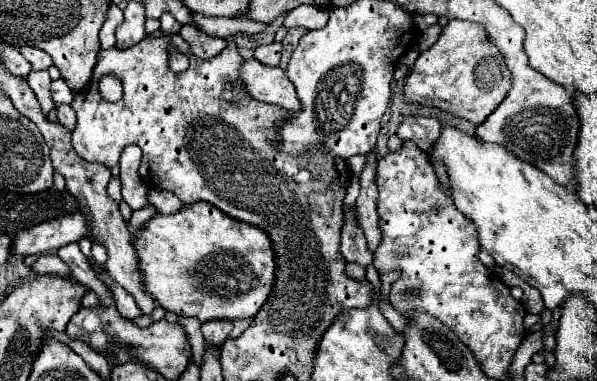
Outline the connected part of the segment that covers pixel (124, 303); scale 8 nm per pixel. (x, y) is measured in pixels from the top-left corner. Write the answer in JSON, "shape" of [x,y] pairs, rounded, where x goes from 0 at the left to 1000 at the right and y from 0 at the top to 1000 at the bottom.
{"shape":[[[157,703],[161,724],[186,761],[186,772],[189,772],[189,787],[193,787],[193,803],[196,803],[196,814],[199,814],[199,824],[206,829],[206,835],[229,835],[229,829],[236,829],[240,819],[233,814],[233,803],[226,798],[226,782],[213,766],[213,761],[206,761],[199,745],[196,745],[184,722],[176,714],[162,714]]]}

